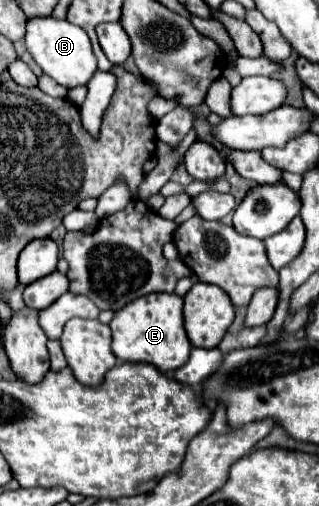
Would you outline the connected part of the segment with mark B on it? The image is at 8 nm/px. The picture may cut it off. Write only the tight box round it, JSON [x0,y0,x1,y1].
[25,17,97,89]

